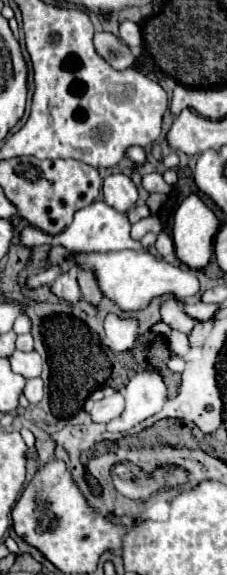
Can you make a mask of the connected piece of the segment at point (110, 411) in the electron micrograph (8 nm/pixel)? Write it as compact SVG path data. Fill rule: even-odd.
M116 391L114 395L104 397L104 399L100 399L100 401L87 399L83 409L87 413L90 413L92 421L96 421L96 423L106 423L106 421L118 417L118 415L124 411L124 397L122 397L120 391Z

